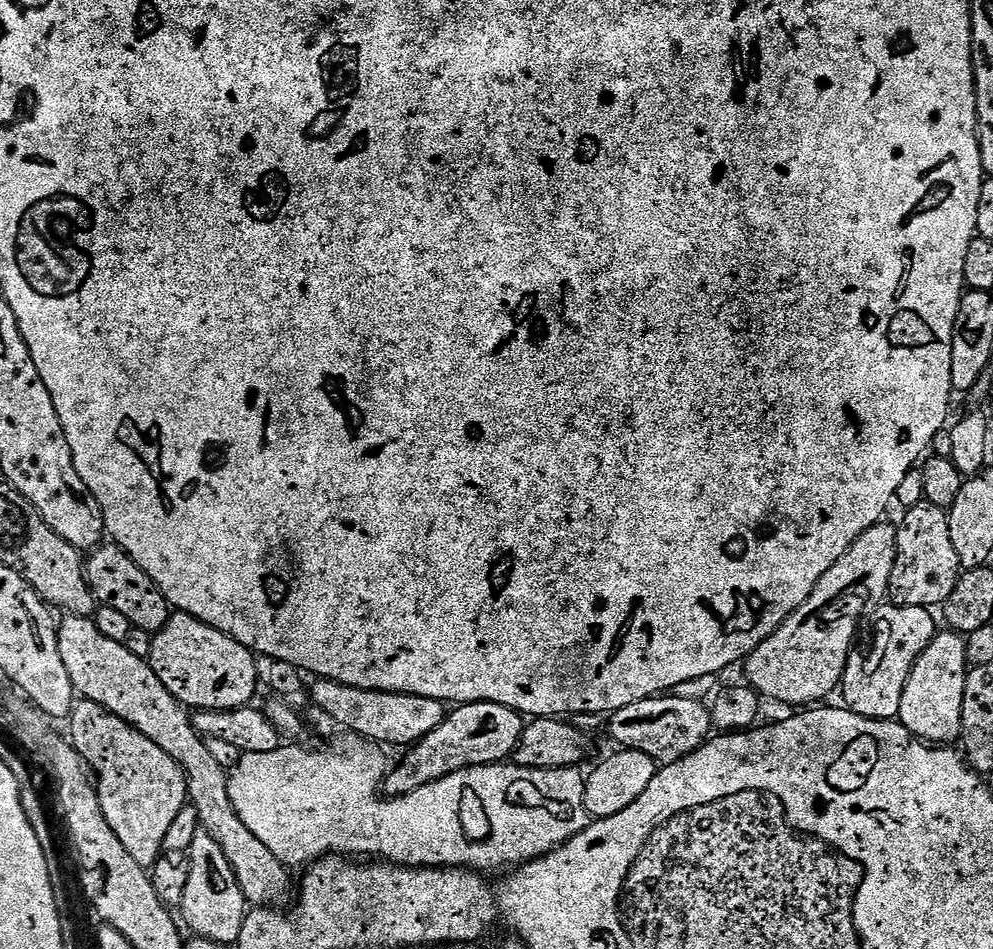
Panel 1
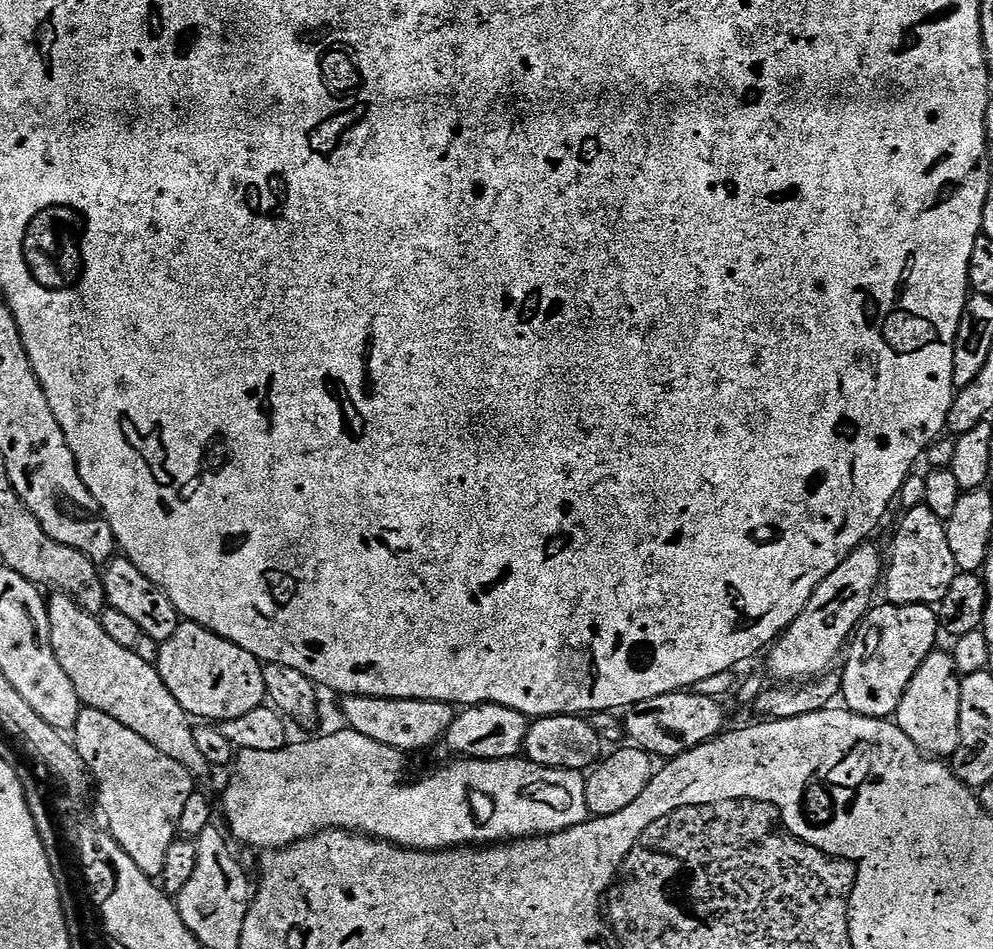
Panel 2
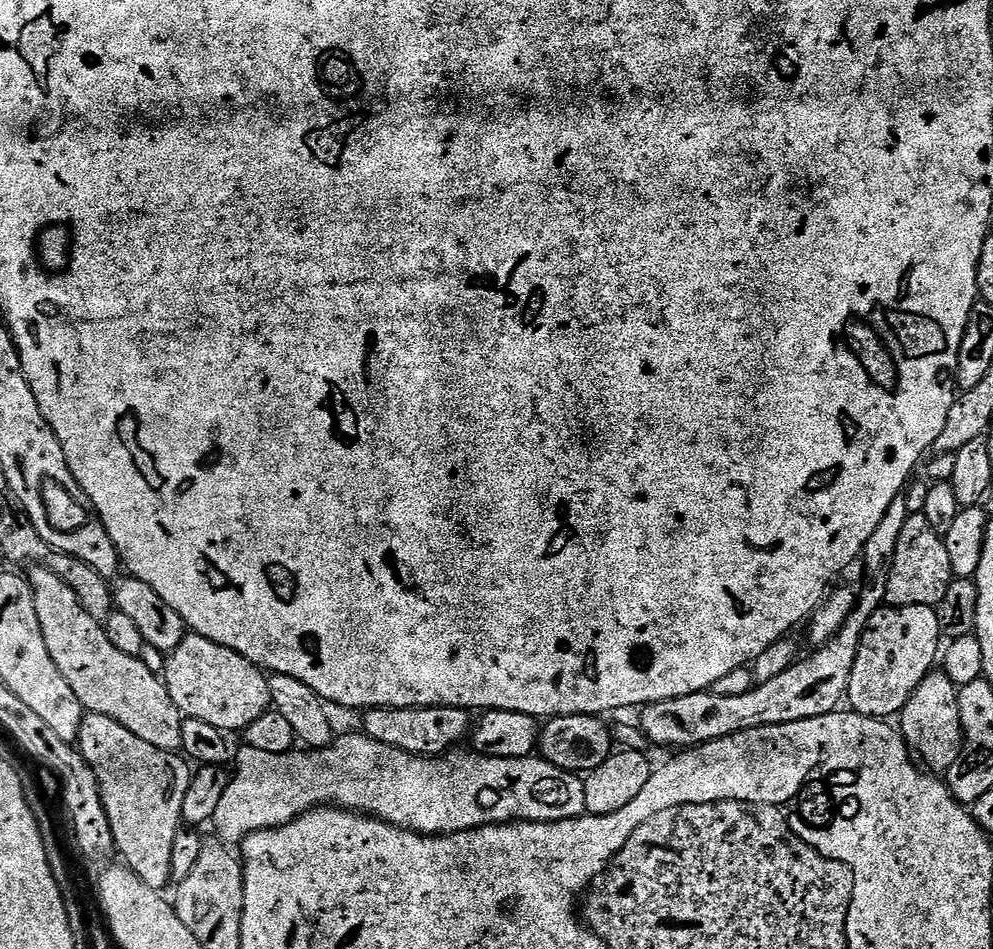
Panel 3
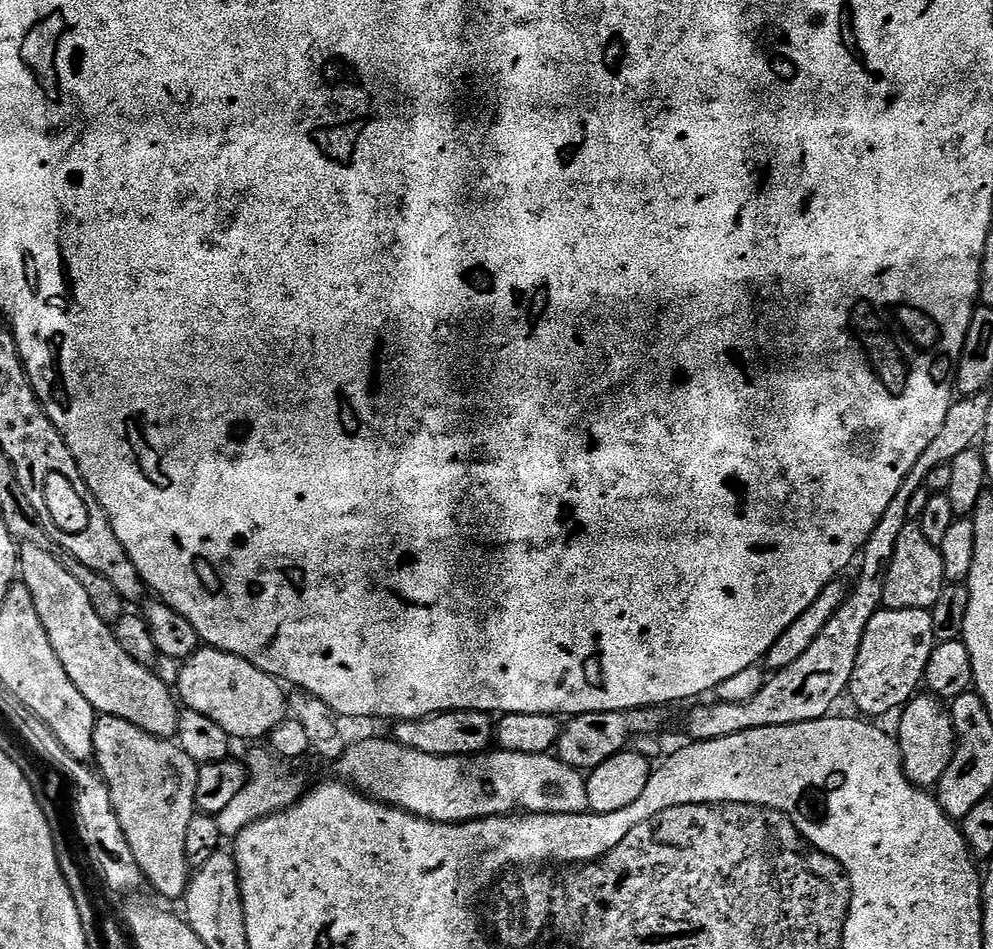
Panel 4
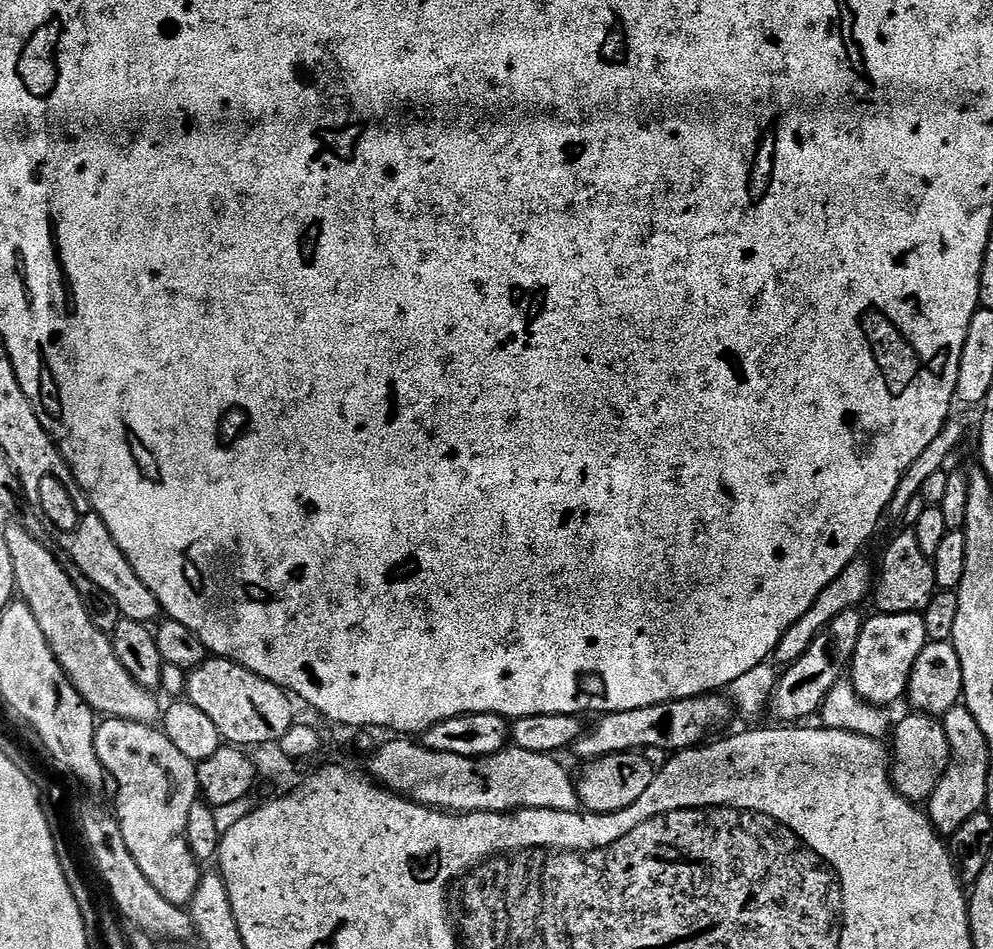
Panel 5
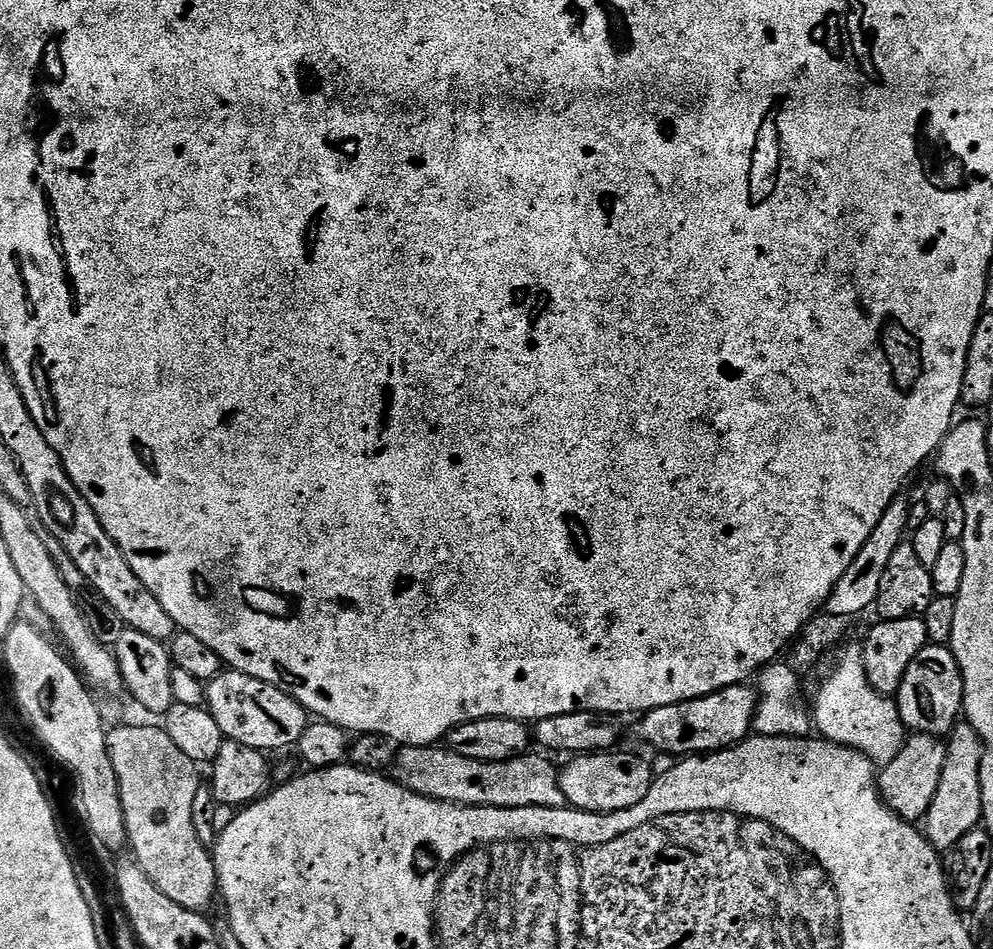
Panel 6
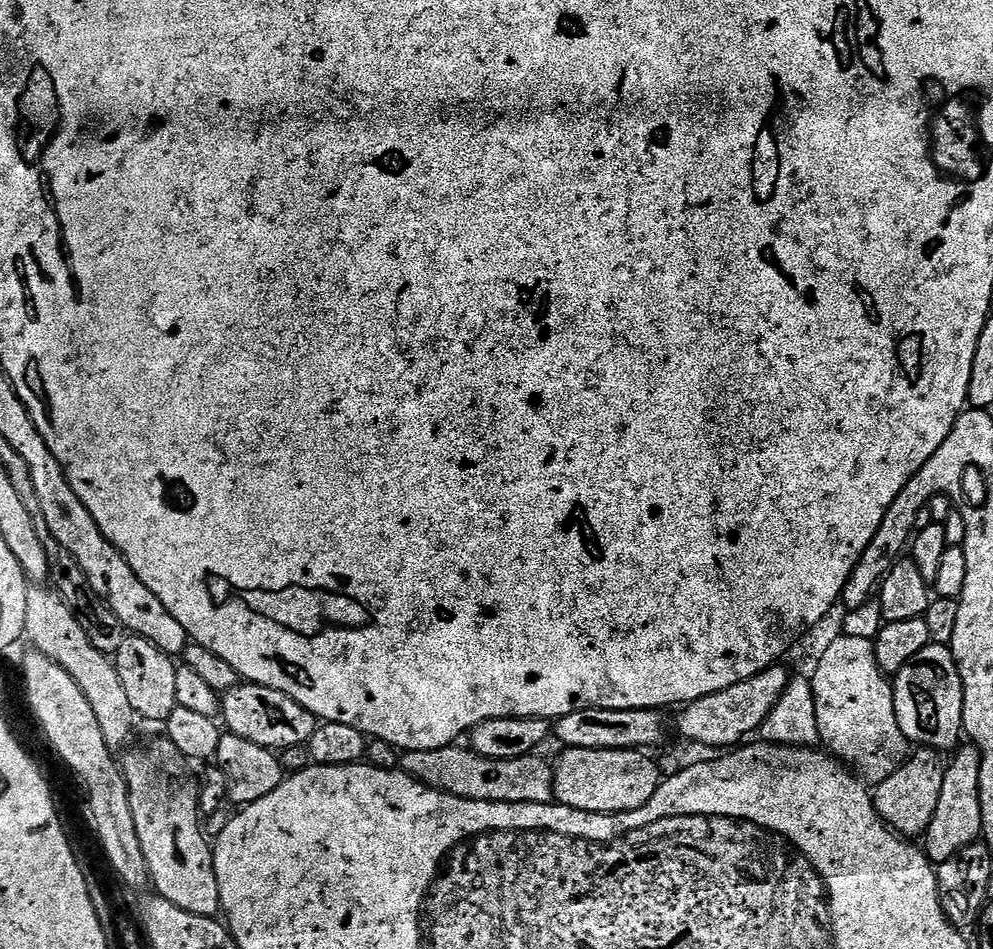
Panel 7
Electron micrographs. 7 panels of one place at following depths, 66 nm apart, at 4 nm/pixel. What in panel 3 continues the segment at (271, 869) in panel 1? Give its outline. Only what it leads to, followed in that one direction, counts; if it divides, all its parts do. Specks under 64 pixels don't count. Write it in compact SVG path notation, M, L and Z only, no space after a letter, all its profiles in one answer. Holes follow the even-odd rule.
M36 566L33 569L33 572L30 572L30 583L34 590L38 622L42 626L44 641L50 650L50 658L54 658L54 666L58 666L62 678L70 682L74 694L80 700L80 705L88 712L114 718L114 722L126 726L130 734L138 734L142 742L150 742L150 746L158 746L158 750L179 753L184 720L180 711L174 706L163 679L157 673L155 676L143 664L144 660L140 656L131 656L118 650L108 636L107 627L91 616L76 589L71 588L57 572L52 572L43 566Z

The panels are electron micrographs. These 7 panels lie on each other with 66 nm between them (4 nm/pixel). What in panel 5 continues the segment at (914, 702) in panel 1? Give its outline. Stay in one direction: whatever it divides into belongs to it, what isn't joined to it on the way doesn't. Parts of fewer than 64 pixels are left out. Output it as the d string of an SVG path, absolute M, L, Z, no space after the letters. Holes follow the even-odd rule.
M913 711L911 713L912 716L908 716L904 721L901 722L900 726L897 725L896 731L898 730L898 736L896 738L896 752L894 748L894 755L890 760L890 771L892 774L892 785L896 787L898 790L898 794L902 794L906 797L907 800L911 800L913 802L926 802L931 798L934 794L934 790L938 786L938 782L942 782L942 774L946 774L946 766L950 766L950 754L952 751L950 750L950 742L946 738L946 730L944 729L943 723L935 716L926 716L922 712Z

